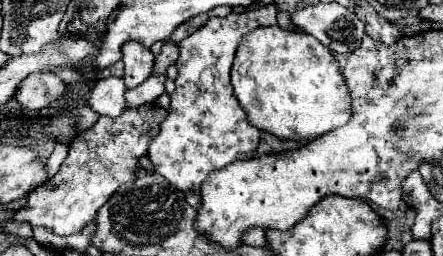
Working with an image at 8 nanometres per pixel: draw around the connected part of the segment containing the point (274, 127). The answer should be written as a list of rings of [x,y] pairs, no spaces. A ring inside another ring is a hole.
[[[280,26],[252,30],[238,44],[230,74],[234,96],[248,112],[250,122],[262,132],[270,132],[282,140],[310,140],[340,128],[350,120],[350,92],[336,58],[328,48],[324,48],[324,44],[320,44],[314,36],[304,36],[304,32],[288,32]]]

